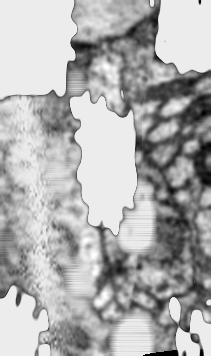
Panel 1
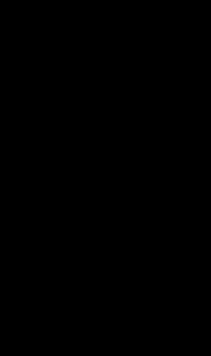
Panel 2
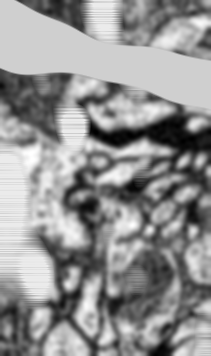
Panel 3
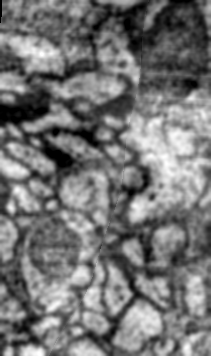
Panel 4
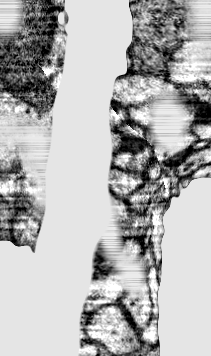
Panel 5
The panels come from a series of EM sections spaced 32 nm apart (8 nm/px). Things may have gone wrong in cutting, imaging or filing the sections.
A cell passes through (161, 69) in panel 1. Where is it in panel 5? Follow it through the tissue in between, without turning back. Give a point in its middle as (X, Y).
(128, 90)

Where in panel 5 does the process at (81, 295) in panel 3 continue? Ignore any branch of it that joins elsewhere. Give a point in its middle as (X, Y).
(138, 300)

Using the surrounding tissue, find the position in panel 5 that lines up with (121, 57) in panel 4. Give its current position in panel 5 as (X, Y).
(59, 53)

